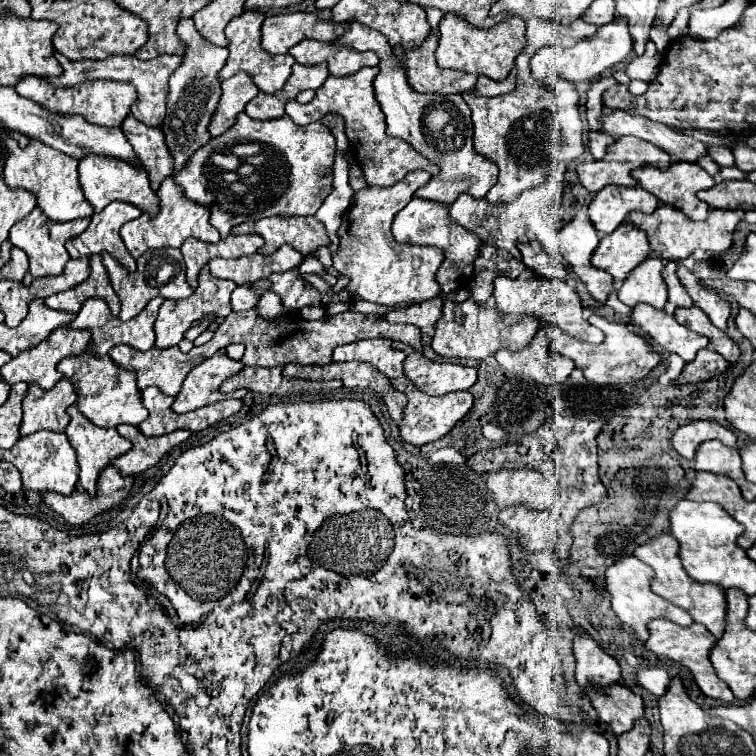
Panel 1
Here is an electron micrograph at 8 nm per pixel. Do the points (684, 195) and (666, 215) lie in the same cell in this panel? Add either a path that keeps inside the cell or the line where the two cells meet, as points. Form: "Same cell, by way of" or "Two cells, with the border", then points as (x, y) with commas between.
Two cells, with the border (659, 203), (675, 206), (688, 218), (697, 221), (705, 220), (709, 216), (710, 208)

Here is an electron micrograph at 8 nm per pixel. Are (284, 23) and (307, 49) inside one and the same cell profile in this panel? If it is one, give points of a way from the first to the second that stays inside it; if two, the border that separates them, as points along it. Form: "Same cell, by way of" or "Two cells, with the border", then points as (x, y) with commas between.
Two cells, with the border (289, 53), (289, 51), (294, 46), (296, 46), (296, 44), (302, 42), (302, 40), (338, 40)

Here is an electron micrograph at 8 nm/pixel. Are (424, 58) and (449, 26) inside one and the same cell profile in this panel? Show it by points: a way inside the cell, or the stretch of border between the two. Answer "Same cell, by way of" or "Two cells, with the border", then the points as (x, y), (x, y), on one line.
Two cells, with the border (438, 32), (439, 44), (435, 53), (437, 65), (445, 69), (463, 70), (465, 73), (476, 74), (476, 76), (479, 76)

